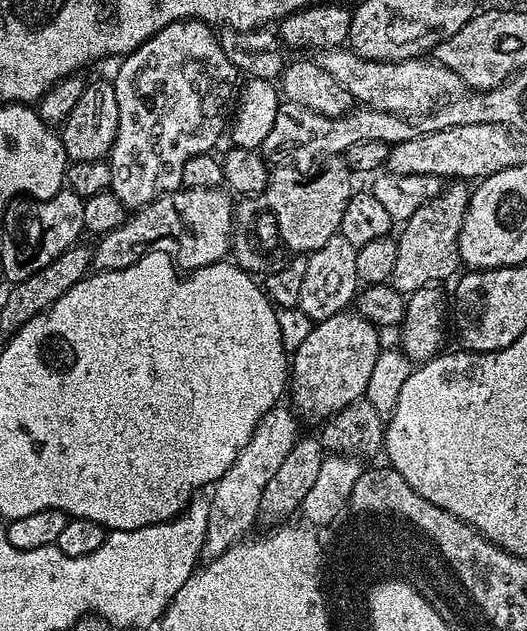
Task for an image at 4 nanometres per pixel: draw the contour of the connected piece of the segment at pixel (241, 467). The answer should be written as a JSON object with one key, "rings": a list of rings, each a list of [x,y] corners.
{"rings":[[[277,405],[260,418],[250,441],[246,441],[244,448],[237,453],[234,465],[230,465],[230,469],[226,469],[224,476],[217,479],[211,488],[212,495],[208,499],[209,521],[203,547],[203,554],[208,559],[216,559],[226,553],[251,532],[248,530],[252,526],[257,526],[262,492],[298,440],[297,416],[288,407],[287,409],[284,405]]]}

